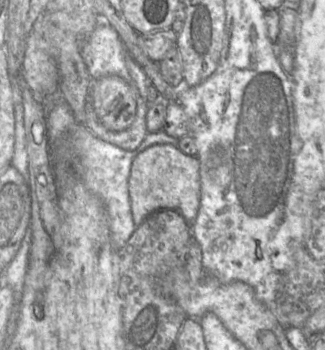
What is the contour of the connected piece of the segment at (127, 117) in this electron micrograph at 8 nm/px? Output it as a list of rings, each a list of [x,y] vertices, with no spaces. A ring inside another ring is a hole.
[[[118,76],[93,79],[90,92],[95,114],[108,130],[125,130],[134,121],[136,99],[124,79]]]

